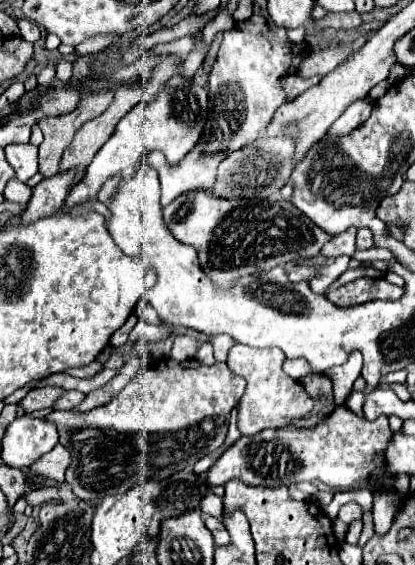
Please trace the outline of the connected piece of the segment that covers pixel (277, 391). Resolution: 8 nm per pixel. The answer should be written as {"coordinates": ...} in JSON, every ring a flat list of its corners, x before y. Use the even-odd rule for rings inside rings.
{"coordinates":[[235,344,229,352,229,368,247,380,247,390,239,400,239,430,243,436,253,436,265,428,281,428,289,426,289,420,295,416,303,416,313,408,313,400,305,394,305,388,289,378,281,364,285,354,277,348,249,348,243,344]]}

